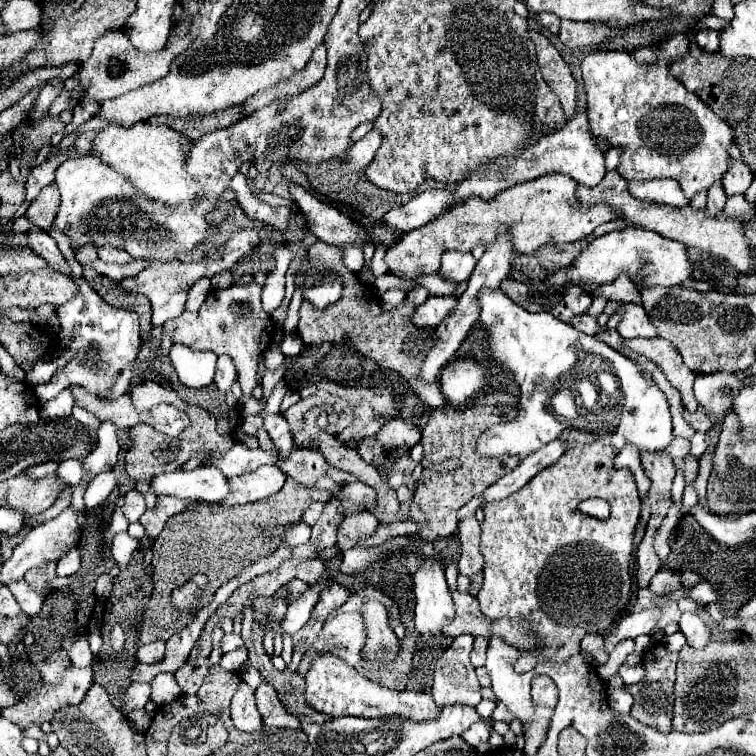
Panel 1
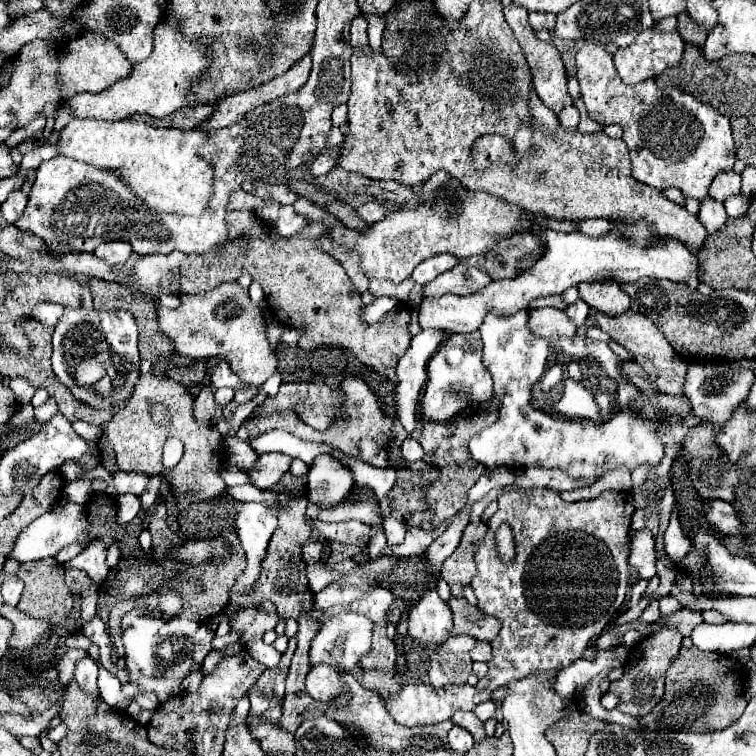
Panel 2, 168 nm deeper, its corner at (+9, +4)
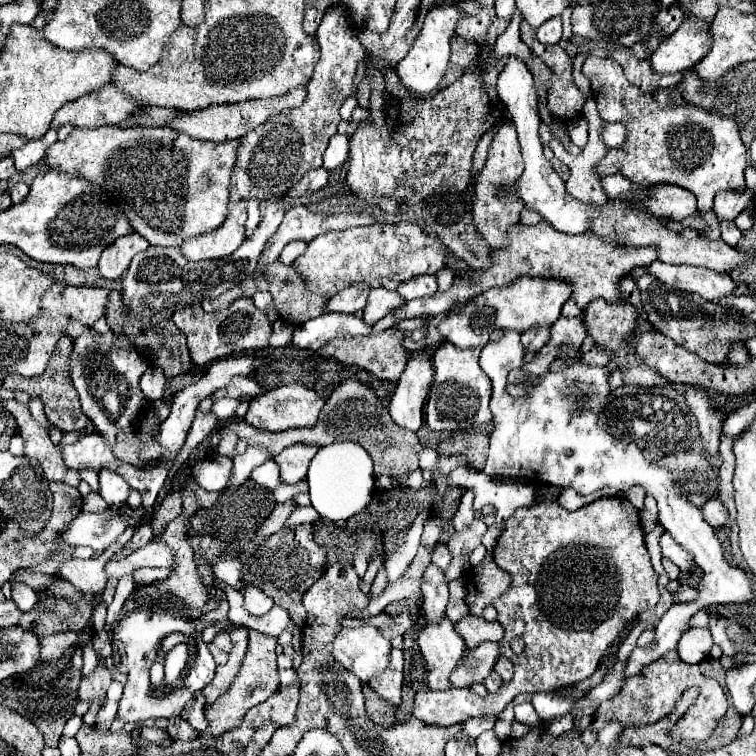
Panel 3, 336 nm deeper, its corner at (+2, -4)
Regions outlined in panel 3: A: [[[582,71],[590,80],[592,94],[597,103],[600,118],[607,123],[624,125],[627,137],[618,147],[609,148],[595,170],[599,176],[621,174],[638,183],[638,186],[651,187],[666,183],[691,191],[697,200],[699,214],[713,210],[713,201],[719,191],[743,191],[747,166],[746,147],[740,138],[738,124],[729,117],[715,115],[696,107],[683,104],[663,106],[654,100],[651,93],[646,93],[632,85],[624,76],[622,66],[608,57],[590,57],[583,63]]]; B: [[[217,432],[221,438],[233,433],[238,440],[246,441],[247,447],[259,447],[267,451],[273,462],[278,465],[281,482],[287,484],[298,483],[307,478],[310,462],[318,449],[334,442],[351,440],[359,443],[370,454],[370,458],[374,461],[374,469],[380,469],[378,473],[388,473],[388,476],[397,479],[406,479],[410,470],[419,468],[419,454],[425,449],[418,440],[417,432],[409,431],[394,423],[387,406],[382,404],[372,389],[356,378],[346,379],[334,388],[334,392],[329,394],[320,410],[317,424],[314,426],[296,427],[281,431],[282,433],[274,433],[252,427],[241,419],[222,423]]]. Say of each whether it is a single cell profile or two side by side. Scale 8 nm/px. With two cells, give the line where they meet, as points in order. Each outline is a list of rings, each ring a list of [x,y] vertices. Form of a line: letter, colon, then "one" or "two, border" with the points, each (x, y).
A: one
B: two, border (321, 446), (315, 442), (294, 442), (285, 446), (272, 457)

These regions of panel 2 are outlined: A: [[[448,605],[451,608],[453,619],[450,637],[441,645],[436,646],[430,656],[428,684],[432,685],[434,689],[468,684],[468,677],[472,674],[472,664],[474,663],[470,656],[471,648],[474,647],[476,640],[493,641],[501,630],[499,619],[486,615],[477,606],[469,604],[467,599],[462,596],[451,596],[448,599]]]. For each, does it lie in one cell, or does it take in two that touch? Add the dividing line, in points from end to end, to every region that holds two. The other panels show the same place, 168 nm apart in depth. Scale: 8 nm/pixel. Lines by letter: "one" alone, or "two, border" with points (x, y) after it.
A: two, border (450, 636), (464, 633), (476, 639)

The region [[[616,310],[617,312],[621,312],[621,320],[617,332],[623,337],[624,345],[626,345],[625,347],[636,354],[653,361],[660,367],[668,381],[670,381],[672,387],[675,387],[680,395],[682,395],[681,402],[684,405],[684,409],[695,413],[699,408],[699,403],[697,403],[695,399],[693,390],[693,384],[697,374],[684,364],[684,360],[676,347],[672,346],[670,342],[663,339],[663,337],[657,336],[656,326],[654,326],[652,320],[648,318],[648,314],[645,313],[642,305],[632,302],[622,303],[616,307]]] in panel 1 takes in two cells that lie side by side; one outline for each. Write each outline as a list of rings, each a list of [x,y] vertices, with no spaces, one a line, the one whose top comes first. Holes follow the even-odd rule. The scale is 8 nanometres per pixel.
[[[622,303],[616,307],[617,312],[621,312],[621,320],[617,332],[623,339],[636,337],[654,338],[657,336],[656,326],[648,318],[642,305],[636,303]]]
[[[659,336],[654,338],[636,337],[623,339],[623,341],[627,349],[653,361],[660,367],[672,387],[675,387],[680,395],[682,395],[681,402],[685,410],[692,413],[698,410],[699,403],[695,399],[693,390],[693,384],[697,374],[684,364],[684,360],[676,347]]]

